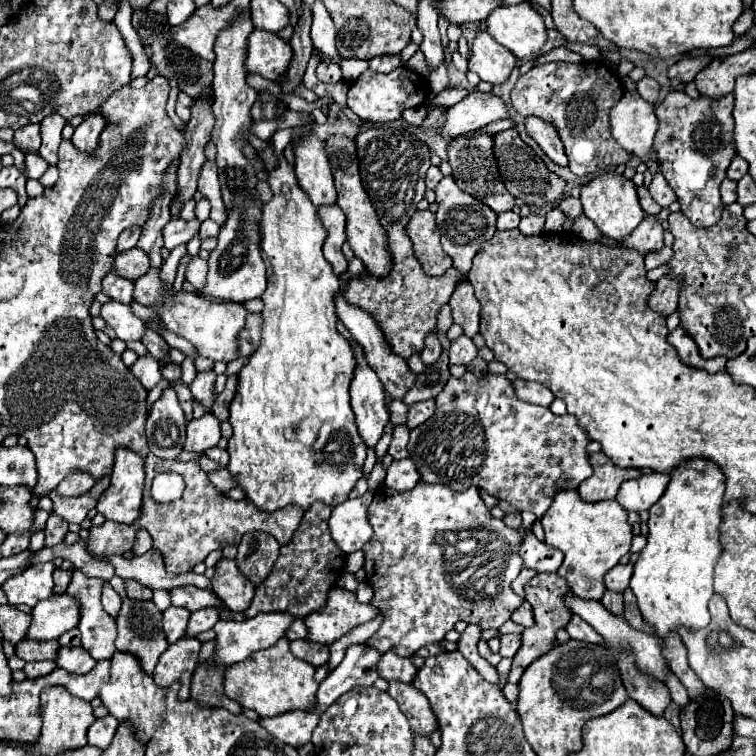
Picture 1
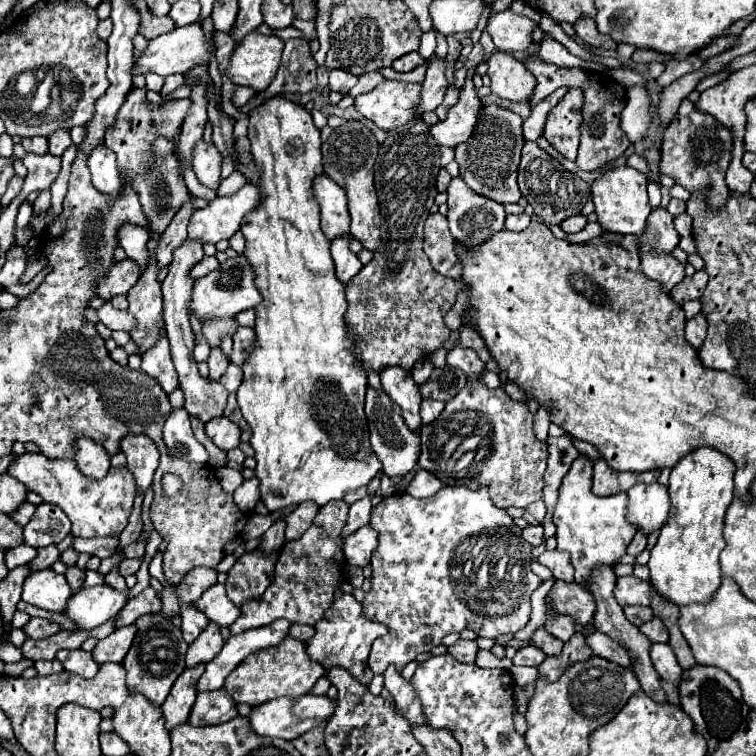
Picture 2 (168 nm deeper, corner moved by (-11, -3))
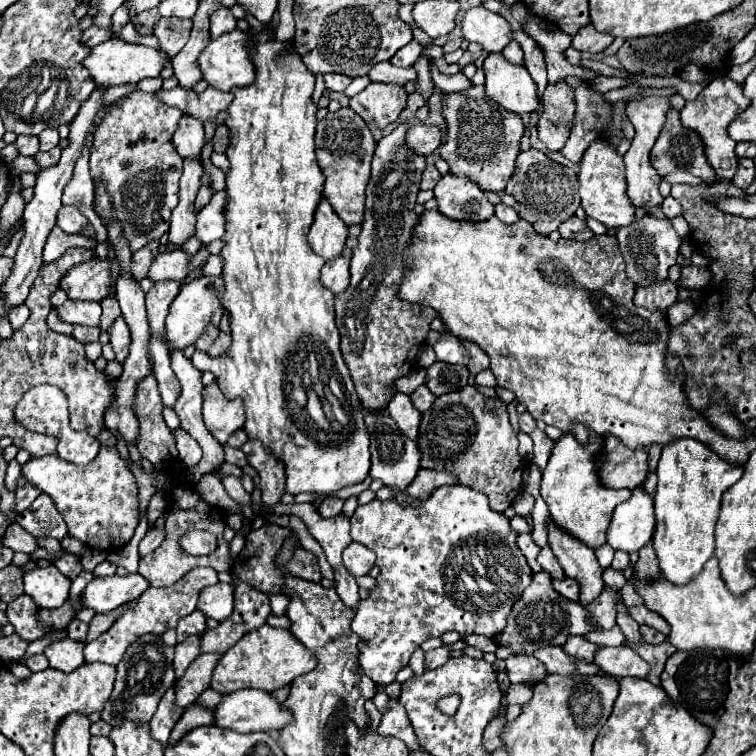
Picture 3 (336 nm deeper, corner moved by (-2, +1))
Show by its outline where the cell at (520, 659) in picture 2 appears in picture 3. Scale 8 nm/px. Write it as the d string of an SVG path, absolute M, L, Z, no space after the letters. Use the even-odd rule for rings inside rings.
M516 653L506 659L506 673L512 683L524 683L528 679L542 681L546 677L546 667L534 655Z

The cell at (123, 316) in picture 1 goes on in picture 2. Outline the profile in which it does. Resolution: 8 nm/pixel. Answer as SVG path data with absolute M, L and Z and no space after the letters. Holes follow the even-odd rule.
M103 303L97 309L97 317L99 317L99 323L109 327L111 331L131 331L135 327L135 317L127 311L115 309L111 303Z

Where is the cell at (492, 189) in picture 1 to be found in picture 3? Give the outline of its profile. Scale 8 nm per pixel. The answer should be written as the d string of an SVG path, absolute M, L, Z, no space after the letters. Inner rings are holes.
M474 85L466 91L446 95L442 113L448 127L440 155L450 165L450 173L474 181L484 191L504 191L514 171L514 161L520 151L520 137L524 133L520 115L502 109L486 97L484 87Z

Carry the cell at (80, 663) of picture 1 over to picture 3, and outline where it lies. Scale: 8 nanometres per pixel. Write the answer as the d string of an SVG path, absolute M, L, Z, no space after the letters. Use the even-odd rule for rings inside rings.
M62 639L62 641L48 645L44 655L48 657L52 669L72 673L74 669L78 669L84 663L82 649L84 649L84 643L78 643L78 641L72 641L72 639Z

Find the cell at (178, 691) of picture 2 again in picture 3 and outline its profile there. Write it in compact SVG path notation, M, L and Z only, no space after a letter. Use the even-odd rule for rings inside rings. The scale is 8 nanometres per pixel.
M172 685L172 687L164 693L164 697L162 697L162 701L160 701L160 705L158 705L158 711L156 711L156 713L152 715L152 719L150 719L150 735L152 735L156 741L160 741L162 745L168 743L172 727L176 725L176 721L178 721L180 715L184 713L182 707L176 707L176 705L174 705L174 699L176 699L176 685Z

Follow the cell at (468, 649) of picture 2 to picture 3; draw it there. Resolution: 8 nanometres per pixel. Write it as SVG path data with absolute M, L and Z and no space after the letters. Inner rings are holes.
M442 645L438 649L426 651L426 667L430 667L430 669L444 665L448 659L450 659L450 645Z

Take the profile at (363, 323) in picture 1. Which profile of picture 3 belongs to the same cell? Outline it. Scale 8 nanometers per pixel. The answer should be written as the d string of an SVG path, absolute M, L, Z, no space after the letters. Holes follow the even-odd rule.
M400 391L394 393L392 399L390 399L390 403L388 403L388 407L386 407L386 411L392 415L392 419L396 421L396 425L400 427L400 431L406 437L410 437L410 439L416 441L420 413L418 413L418 409L414 409L410 397L404 395L404 393L400 393Z

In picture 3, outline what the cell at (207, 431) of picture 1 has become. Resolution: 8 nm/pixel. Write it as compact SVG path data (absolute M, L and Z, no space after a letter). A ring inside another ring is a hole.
M216 383L204 387L204 393L206 393L206 401L204 401L204 409L202 409L204 425L210 431L210 435L220 445L224 445L228 441L228 437L244 425L244 421L246 421L244 405L238 399L236 401L226 399Z

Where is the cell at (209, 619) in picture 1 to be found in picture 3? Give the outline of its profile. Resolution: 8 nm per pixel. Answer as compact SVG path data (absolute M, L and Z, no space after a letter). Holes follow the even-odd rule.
M190 635L186 641L176 643L176 655L174 655L174 671L180 679L186 671L186 667L200 655L200 635Z

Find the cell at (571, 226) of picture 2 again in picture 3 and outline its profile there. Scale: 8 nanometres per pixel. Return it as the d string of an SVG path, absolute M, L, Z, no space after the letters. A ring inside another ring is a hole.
M576 215L570 217L568 221L564 221L564 223L558 227L558 231L560 231L560 235L562 235L564 239L578 239L578 241L586 241L586 239L590 239L590 237L594 235L594 233L588 229L586 221L578 219Z

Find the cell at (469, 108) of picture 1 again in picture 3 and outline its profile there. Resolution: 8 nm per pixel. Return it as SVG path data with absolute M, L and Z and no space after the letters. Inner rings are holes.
M414 125L410 133L406 135L410 149L422 155L430 155L440 143L442 143L442 129L440 127L430 127L430 125Z

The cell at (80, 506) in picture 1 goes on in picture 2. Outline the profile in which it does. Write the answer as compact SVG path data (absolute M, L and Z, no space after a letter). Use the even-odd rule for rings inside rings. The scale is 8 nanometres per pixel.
M23 453L11 463L7 473L17 477L43 501L61 507L73 525L71 533L75 537L119 537L129 523L137 485L127 467L111 467L103 479L89 479L79 473L73 459L49 459L41 453Z

